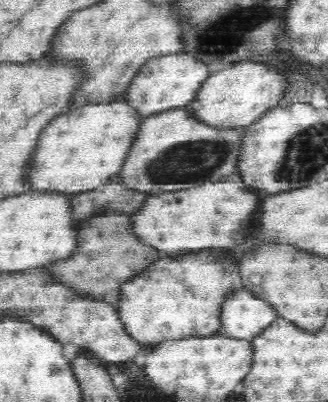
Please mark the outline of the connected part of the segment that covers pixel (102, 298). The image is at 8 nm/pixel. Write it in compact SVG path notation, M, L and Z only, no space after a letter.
M107 212L103 216L92 216L82 228L73 231L76 238L76 253L70 259L54 263L50 275L64 287L76 291L80 298L92 299L93 302L104 302L115 305L117 288L125 280L140 275L160 258L160 253L153 247L144 245L132 233L128 216Z

